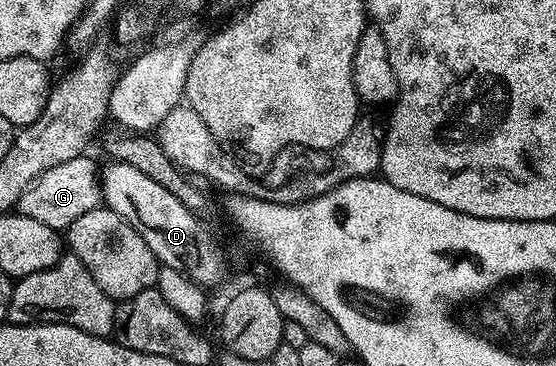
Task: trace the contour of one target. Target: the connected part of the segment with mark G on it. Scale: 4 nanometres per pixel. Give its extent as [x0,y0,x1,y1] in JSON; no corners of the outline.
[17,156,102,232]

